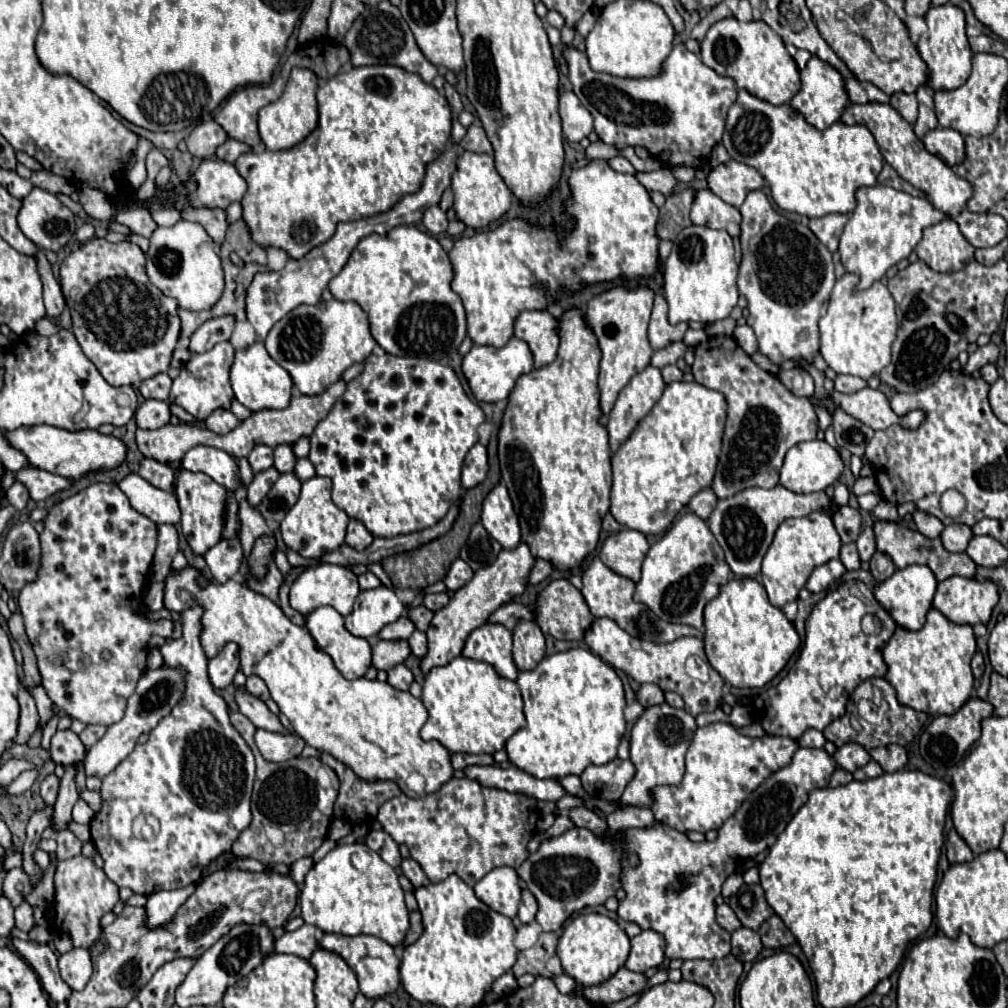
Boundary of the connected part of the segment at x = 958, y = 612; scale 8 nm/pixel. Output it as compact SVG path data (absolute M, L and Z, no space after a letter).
M952 576L938 582L934 608L956 624L986 624L998 604L998 596L1000 590L992 580Z

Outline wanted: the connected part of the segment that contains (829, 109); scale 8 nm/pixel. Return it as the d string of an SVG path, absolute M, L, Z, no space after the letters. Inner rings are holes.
M810 58L806 68L800 72L802 78L802 88L800 92L790 100L790 106L798 110L808 124L812 124L818 130L826 130L830 124L840 120L840 114L844 112L848 104L848 96L844 92L844 82L842 76L832 68L828 62L822 62L820 58Z

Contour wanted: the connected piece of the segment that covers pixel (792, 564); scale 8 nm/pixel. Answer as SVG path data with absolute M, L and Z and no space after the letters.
M812 512L804 518L784 520L774 536L772 546L768 548L762 562L762 584L768 592L768 598L774 606L782 608L786 602L796 600L798 592L804 588L810 572L816 566L826 564L840 554L840 536L832 524L832 518L826 512Z

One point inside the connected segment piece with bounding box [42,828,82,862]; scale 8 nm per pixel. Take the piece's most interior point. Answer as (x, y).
(69, 846)

